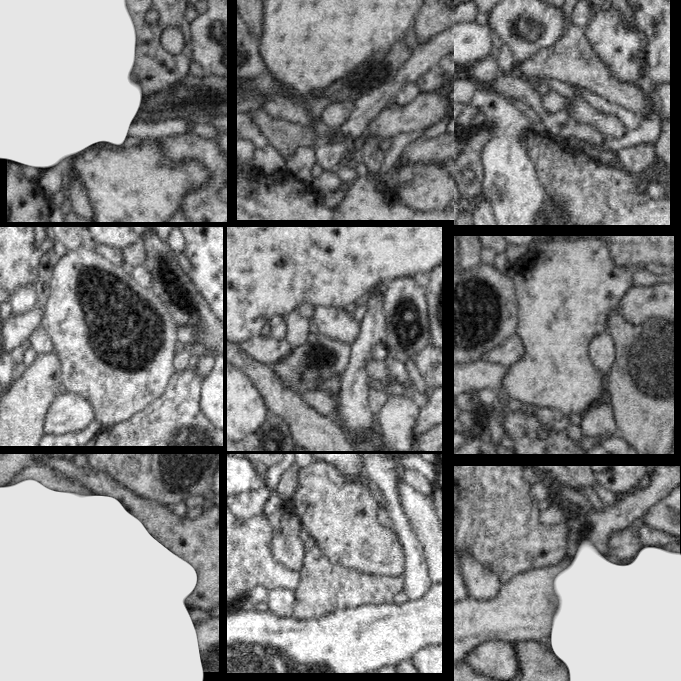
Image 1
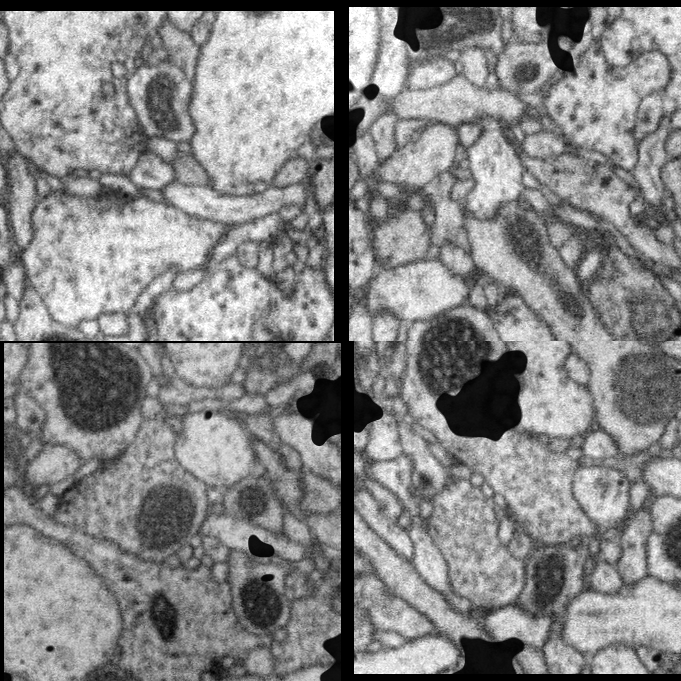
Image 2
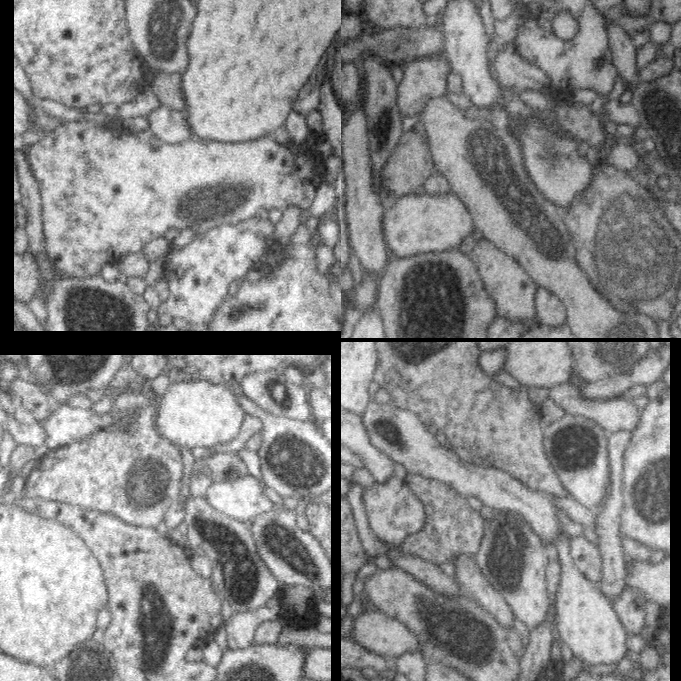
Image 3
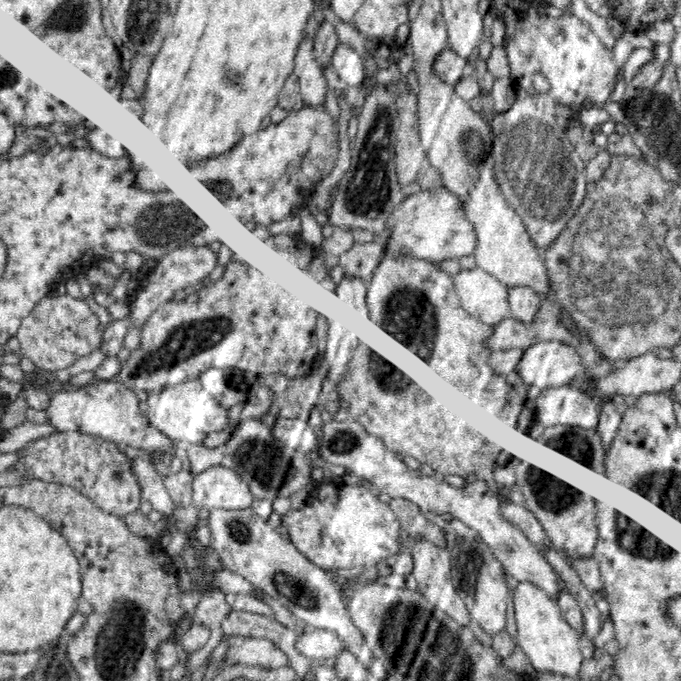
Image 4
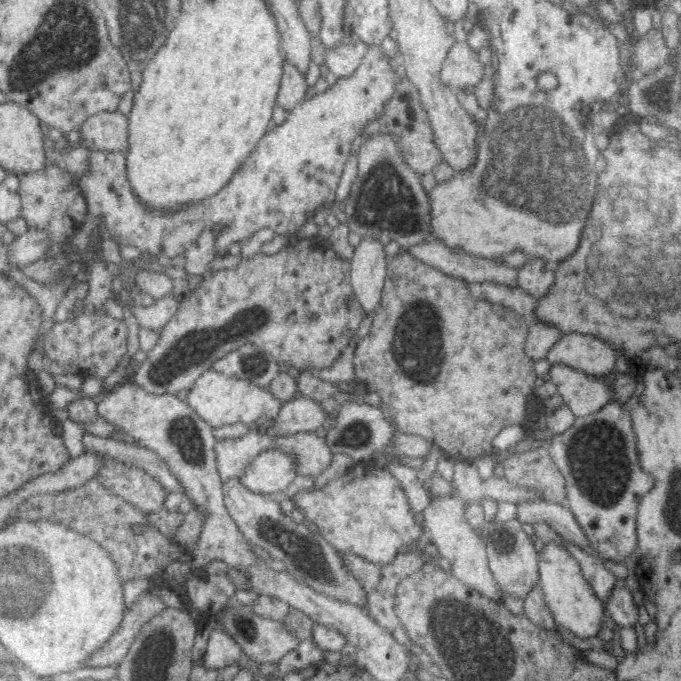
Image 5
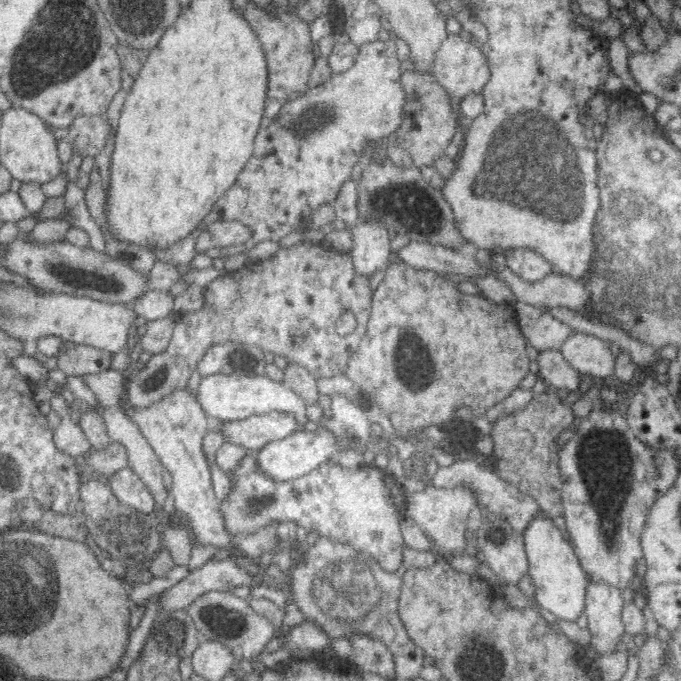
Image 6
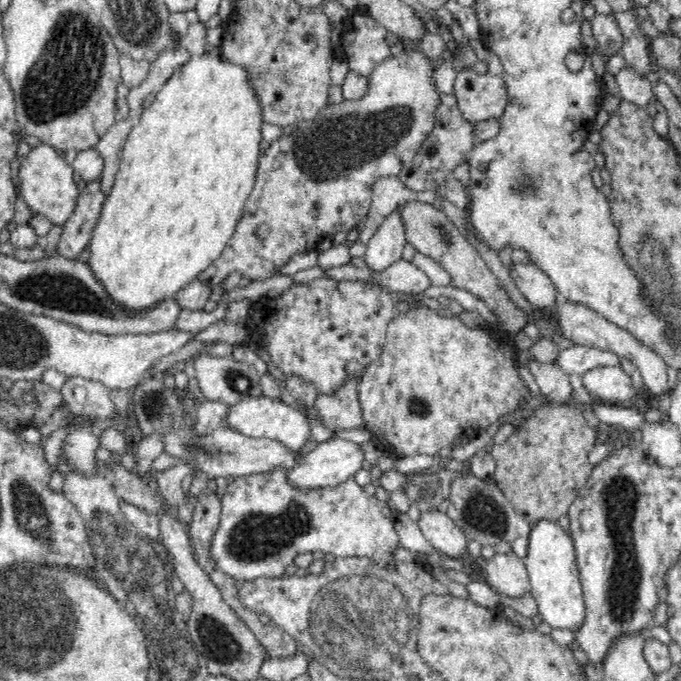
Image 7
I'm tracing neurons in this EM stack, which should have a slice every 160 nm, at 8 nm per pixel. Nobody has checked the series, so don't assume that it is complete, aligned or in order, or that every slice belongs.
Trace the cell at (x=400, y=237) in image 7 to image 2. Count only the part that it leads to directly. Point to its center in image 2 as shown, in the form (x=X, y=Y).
(x=385, y=443)

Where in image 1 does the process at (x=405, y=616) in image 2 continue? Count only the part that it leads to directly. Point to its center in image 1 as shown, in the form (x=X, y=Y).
(x=343, y=518)

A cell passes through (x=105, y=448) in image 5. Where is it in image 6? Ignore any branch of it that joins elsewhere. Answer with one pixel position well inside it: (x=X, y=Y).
(x=69, y=438)

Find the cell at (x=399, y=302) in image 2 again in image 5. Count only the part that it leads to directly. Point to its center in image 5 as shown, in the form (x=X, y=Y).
(x=533, y=181)

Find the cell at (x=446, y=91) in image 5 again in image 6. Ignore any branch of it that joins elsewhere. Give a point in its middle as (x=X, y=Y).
(x=404, y=3)

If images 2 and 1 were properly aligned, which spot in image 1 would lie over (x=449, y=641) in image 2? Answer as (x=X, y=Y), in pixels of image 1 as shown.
(x=468, y=616)

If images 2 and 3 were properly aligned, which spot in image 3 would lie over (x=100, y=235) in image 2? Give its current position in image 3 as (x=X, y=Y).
(x=113, y=169)

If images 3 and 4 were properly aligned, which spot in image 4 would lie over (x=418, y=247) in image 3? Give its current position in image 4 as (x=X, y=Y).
(x=404, y=253)

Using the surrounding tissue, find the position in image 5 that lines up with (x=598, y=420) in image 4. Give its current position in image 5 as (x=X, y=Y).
(x=619, y=410)

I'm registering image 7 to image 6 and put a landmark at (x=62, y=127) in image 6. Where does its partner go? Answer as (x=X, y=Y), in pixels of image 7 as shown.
(x=74, y=156)

